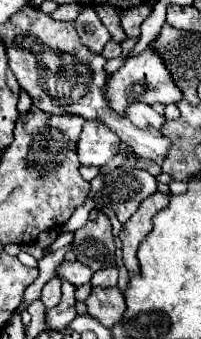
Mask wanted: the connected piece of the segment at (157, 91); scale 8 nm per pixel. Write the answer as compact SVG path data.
M146 49L144 53L132 57L126 61L126 65L112 73L108 79L106 79L106 85L104 85L104 99L108 101L108 107L124 117L124 111L128 109L128 105L136 103L136 101L142 101L146 105L154 105L154 103L176 103L180 99L180 89L176 89L168 69L164 69L164 63L160 63L158 59L158 53L154 53L152 49Z

